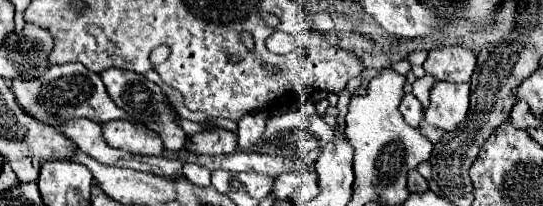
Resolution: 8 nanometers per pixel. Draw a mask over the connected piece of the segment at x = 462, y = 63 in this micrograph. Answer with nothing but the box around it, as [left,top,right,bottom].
[423,47,475,83]

